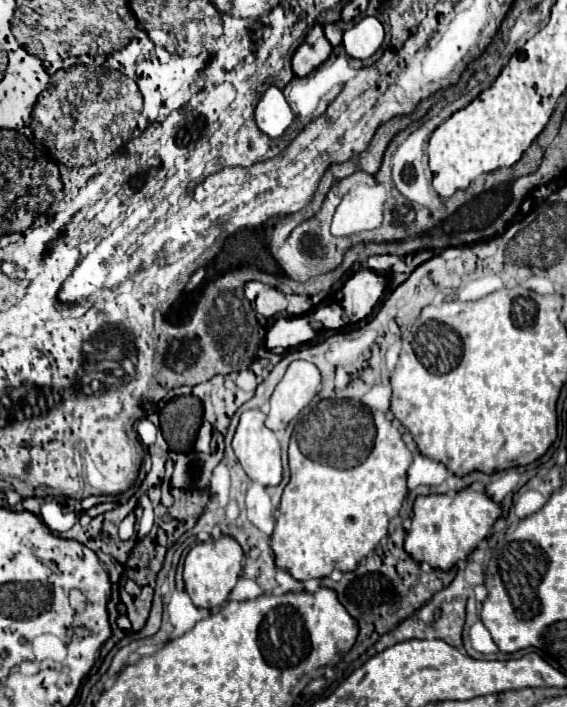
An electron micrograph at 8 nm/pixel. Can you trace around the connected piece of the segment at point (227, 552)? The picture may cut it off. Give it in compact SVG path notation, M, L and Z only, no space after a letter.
M222 535L220 539L210 539L204 543L198 543L194 549L190 549L190 553L186 555L184 561L184 583L186 583L186 591L192 599L192 603L196 607L204 607L204 609L214 609L220 607L232 587L236 585L240 571L242 571L242 547L238 545L238 541L230 535Z

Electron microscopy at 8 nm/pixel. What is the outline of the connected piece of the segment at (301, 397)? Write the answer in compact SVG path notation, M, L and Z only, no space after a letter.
M294 361L270 397L266 427L272 431L286 429L286 425L312 401L318 389L320 371L316 365L308 361Z

